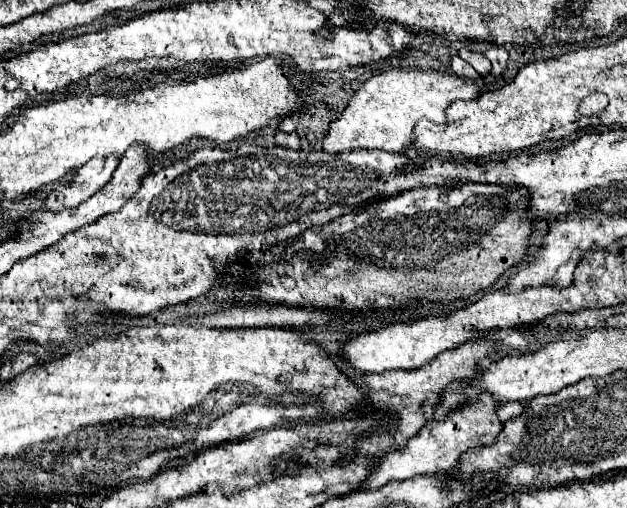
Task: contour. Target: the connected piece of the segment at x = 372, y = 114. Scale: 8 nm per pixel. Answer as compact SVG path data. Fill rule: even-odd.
M388 70L364 82L360 90L348 102L342 116L330 126L328 136L322 140L326 152L348 152L354 148L404 152L412 142L412 132L418 120L432 120L446 124L446 108L456 100L478 98L482 88L456 74L440 74L434 70ZM346 128L346 130L344 130Z

